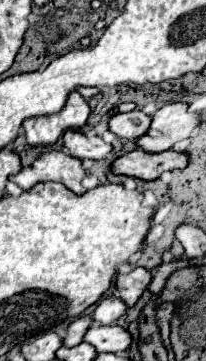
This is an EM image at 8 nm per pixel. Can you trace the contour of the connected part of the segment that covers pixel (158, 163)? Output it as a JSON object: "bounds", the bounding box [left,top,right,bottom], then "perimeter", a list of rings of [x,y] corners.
{"bounds":[111,150,187,180],"perimeter":[[[133,150],[125,152],[123,156],[117,156],[115,162],[111,164],[113,174],[123,174],[123,176],[133,176],[139,180],[155,180],[161,176],[165,170],[173,168],[185,168],[187,166],[187,156],[183,152],[157,152],[157,154],[147,154],[143,150]]]}

